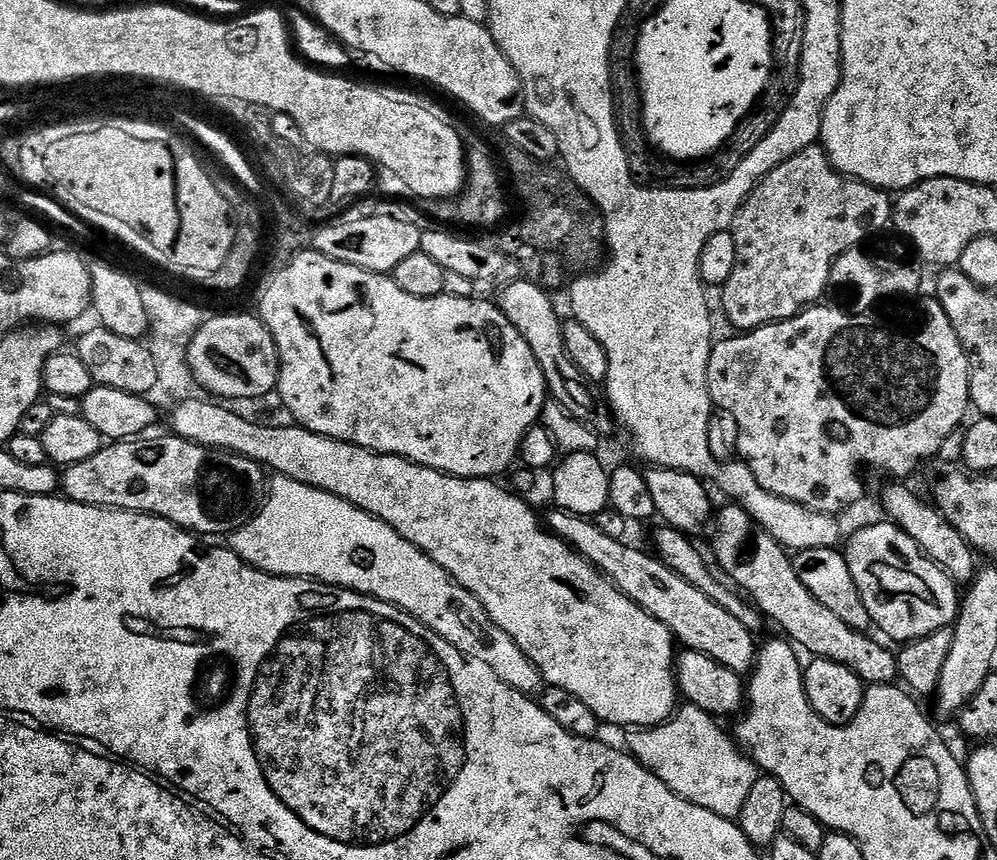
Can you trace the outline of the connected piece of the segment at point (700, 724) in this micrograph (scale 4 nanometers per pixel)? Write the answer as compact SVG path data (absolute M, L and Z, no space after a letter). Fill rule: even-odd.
M685 703L677 707L671 718L665 724L658 724L655 728L634 728L627 733L627 751L646 770L650 770L674 794L684 800L694 802L694 806L702 806L714 814L727 820L736 820L740 815L742 806L746 806L746 798L754 786L758 769L751 756L736 743L731 735L728 736L719 728L717 717L709 712L703 712L698 706Z

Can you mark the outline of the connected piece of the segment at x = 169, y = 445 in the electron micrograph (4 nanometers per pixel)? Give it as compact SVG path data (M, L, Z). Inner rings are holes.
M175 434L167 435L157 440L133 438L127 442L112 442L101 447L94 458L67 465L62 472L63 495L74 502L95 508L120 508L123 512L146 512L149 516L160 516L184 531L201 537L228 538L250 523L260 511L266 496L266 472L262 465L245 456L225 452L223 448L207 448Z

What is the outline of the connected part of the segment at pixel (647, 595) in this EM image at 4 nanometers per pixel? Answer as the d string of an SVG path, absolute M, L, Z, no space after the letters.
M552 510L546 524L560 539L564 540L580 556L587 558L599 572L603 572L615 584L616 589L626 598L630 598L646 614L658 618L662 626L672 631L673 637L685 649L701 652L714 662L726 666L730 670L741 674L751 673L758 655L757 637L734 614L722 610L718 602L714 602L702 590L690 586L686 578L674 574L655 555L647 556L636 548L627 548L624 540L609 538L602 534L598 526L591 519L575 516L569 512Z

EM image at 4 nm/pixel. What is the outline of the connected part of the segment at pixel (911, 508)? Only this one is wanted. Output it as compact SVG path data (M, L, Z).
M892 482L888 489L884 492L884 512L889 521L901 528L903 532L910 536L917 543L918 547L923 550L925 556L943 568L948 573L952 583L957 586L967 586L976 579L978 571L977 553L966 542L966 538L962 538L962 534L958 534L958 530L954 530L954 526L949 520L940 513L940 509L935 503L923 500L916 492L911 492L907 488L907 483Z

